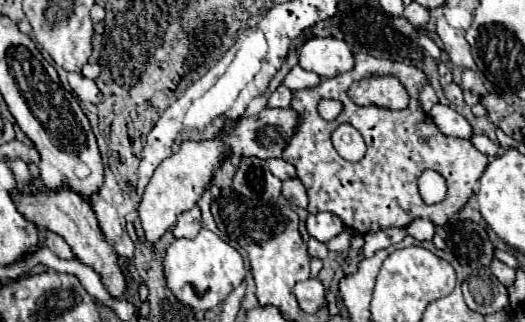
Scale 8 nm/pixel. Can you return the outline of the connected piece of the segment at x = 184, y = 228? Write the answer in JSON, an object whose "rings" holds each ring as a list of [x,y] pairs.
{"rings":[[[193,207],[193,209],[179,215],[177,225],[173,229],[173,235],[177,239],[181,239],[181,237],[191,239],[199,233],[199,229],[201,229],[201,213],[199,213],[199,207]]]}

